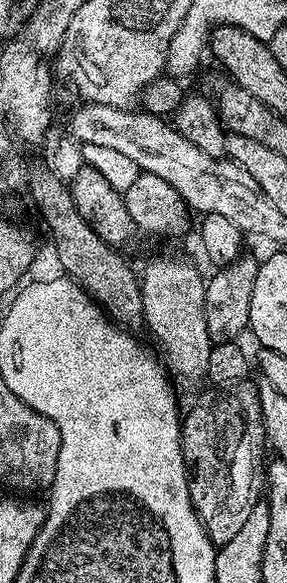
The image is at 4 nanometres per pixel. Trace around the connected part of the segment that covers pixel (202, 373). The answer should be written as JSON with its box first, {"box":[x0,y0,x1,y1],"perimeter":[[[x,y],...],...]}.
{"box":[140,255,213,392],"perimeter":[[[164,255],[156,259],[140,279],[140,296],[144,313],[143,322],[148,322],[154,338],[160,342],[159,354],[181,392],[196,391],[205,386],[210,365],[210,353],[213,349],[212,338],[208,336],[206,309],[204,308],[204,289],[206,283],[196,272],[192,263],[184,259],[175,259]]]}

